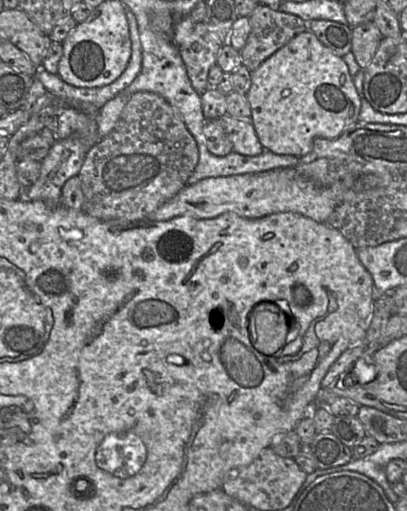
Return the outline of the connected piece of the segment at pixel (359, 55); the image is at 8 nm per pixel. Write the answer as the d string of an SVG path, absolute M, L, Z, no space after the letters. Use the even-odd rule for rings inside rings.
M373 21L352 28L351 51L360 68L365 68L373 58L383 36Z

